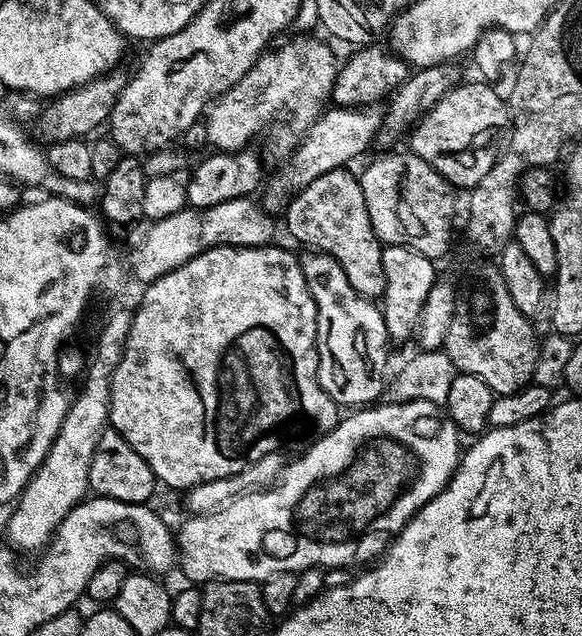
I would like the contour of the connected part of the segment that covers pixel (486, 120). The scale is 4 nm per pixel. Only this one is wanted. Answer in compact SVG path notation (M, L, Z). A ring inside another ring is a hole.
M483 79L475 81L464 80L455 88L448 91L426 115L414 126L410 134L414 148L419 157L425 159L429 167L437 170L448 183L456 190L470 191L477 183L481 183L481 178L493 167L497 159L497 146L504 136L509 125L509 105L503 97L494 89L494 84Z

